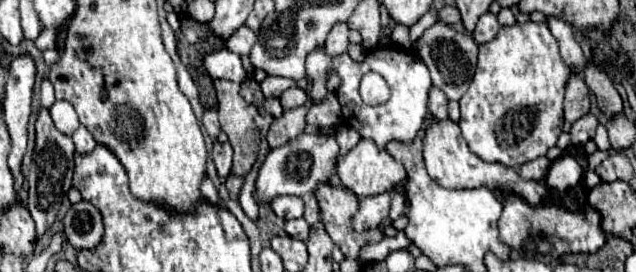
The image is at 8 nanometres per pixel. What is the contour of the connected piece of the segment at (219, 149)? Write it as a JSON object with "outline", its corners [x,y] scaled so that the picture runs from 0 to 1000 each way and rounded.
{"outline":[[[338,522],[338,537],[335,537],[335,596],[338,596],[341,640],[347,654],[357,654],[360,632],[363,632],[363,574],[366,574],[366,551],[363,551],[360,522],[354,522],[354,529]]]}

